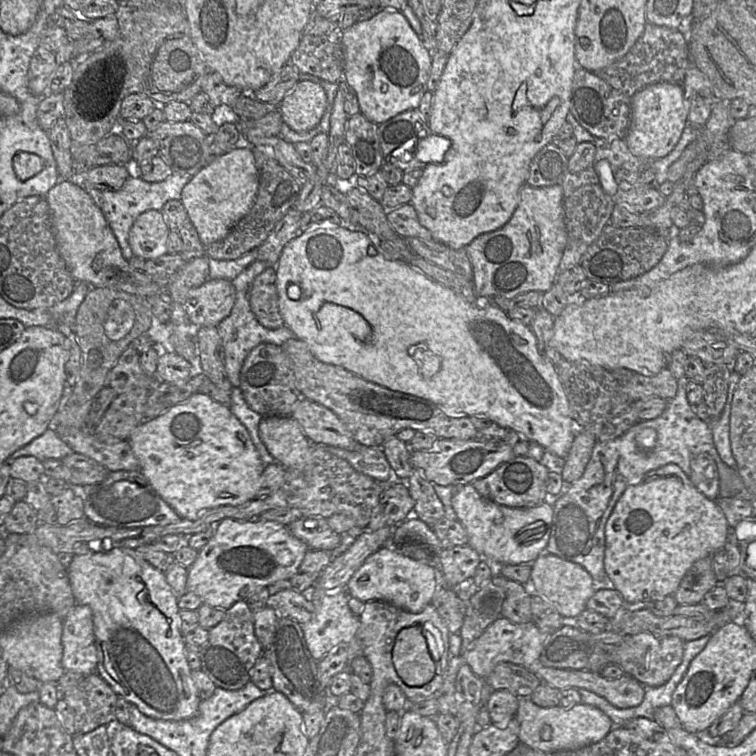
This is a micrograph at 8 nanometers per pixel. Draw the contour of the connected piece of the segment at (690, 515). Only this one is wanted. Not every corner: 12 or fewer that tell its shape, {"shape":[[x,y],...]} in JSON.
{"shape":[[670,463],[627,487],[604,570],[626,605],[724,548],[716,502]]}

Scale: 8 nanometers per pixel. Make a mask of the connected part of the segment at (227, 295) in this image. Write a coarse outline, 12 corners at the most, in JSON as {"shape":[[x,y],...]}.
{"shape":[[209,279],[188,292],[193,328],[217,327],[231,313],[231,281]]}

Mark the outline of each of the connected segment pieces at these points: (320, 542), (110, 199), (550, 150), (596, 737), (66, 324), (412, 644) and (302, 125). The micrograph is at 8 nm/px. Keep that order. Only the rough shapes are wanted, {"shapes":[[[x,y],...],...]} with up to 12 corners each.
{"shapes":[[[323,517],[287,526],[309,550],[332,551],[341,542]],[[137,164],[121,189],[85,190],[102,210],[122,256],[134,254],[129,231],[147,210],[180,200],[188,174],[150,183]],[[548,143],[532,159],[526,184],[561,184],[568,159]],[[519,698],[520,743],[544,753],[584,748],[613,729],[582,703]],[[77,282],[71,295],[48,309],[56,329],[74,332],[77,310],[92,288]],[[419,626],[398,632],[392,662],[408,686],[436,675]],[[298,81],[278,106],[282,120],[308,132],[327,108],[324,88]]]}

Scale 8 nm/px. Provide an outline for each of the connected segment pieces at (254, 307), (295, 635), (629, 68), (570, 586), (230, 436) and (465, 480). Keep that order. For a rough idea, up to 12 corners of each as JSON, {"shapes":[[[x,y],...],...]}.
{"shapes":[[[274,266],[254,279],[249,301],[261,325],[284,325]],[[279,617],[262,655],[300,712],[328,708],[299,623]],[[647,22],[622,58],[594,73],[632,98],[659,82],[683,86],[689,45]],[[543,553],[529,588],[572,622],[597,585],[582,566]],[[196,392],[128,441],[181,519],[256,498],[265,465]],[[437,439],[410,464],[465,486],[517,457],[505,440]]]}

